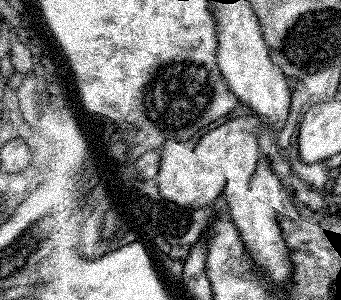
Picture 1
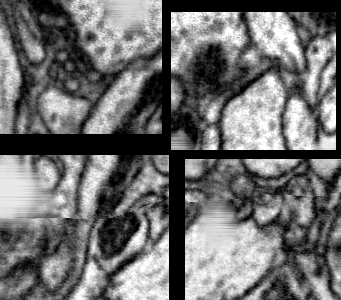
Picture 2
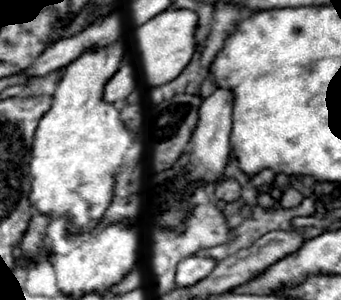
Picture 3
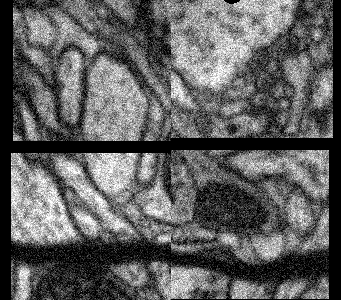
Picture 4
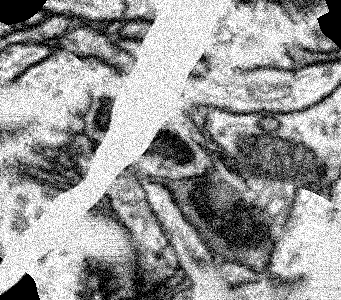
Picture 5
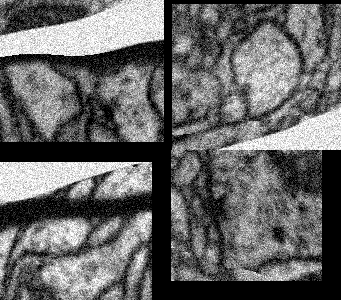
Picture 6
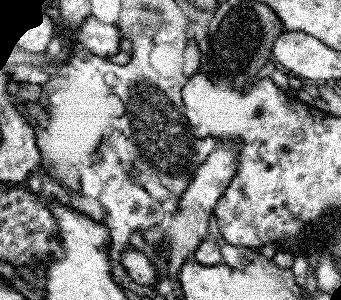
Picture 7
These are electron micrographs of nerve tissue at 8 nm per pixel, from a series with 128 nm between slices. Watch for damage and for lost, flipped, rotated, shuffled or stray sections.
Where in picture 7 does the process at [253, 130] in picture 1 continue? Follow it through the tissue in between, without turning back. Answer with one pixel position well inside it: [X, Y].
[223, 298]

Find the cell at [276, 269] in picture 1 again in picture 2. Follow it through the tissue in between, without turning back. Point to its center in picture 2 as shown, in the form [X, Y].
[299, 122]

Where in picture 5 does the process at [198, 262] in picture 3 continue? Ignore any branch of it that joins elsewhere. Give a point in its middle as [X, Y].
[235, 274]

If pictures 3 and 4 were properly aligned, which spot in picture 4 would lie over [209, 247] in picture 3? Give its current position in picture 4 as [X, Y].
[285, 190]

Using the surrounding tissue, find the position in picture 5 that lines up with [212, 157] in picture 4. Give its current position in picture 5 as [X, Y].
[154, 200]

